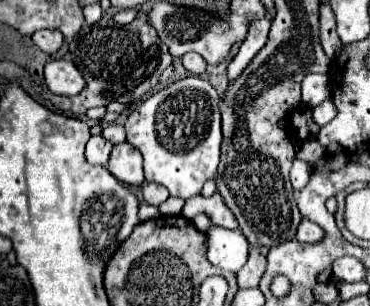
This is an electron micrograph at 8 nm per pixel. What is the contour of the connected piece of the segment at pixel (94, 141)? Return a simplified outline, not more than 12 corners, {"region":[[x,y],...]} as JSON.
{"region":[[92,135],[86,143],[88,163],[106,165],[110,141]]}

